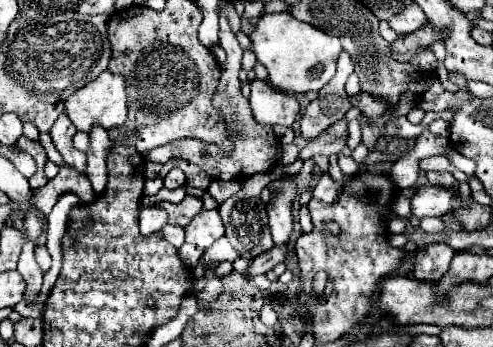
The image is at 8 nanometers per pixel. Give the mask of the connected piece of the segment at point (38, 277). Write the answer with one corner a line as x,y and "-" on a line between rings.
27,239
23,245
23,251
21,251
21,257
19,257
19,267
17,267
17,271
21,273
21,277
27,283
27,291
25,291
27,301
33,301
39,295
41,283
43,283
43,271
39,269
39,265
35,261
33,249
35,249
35,243
31,239

